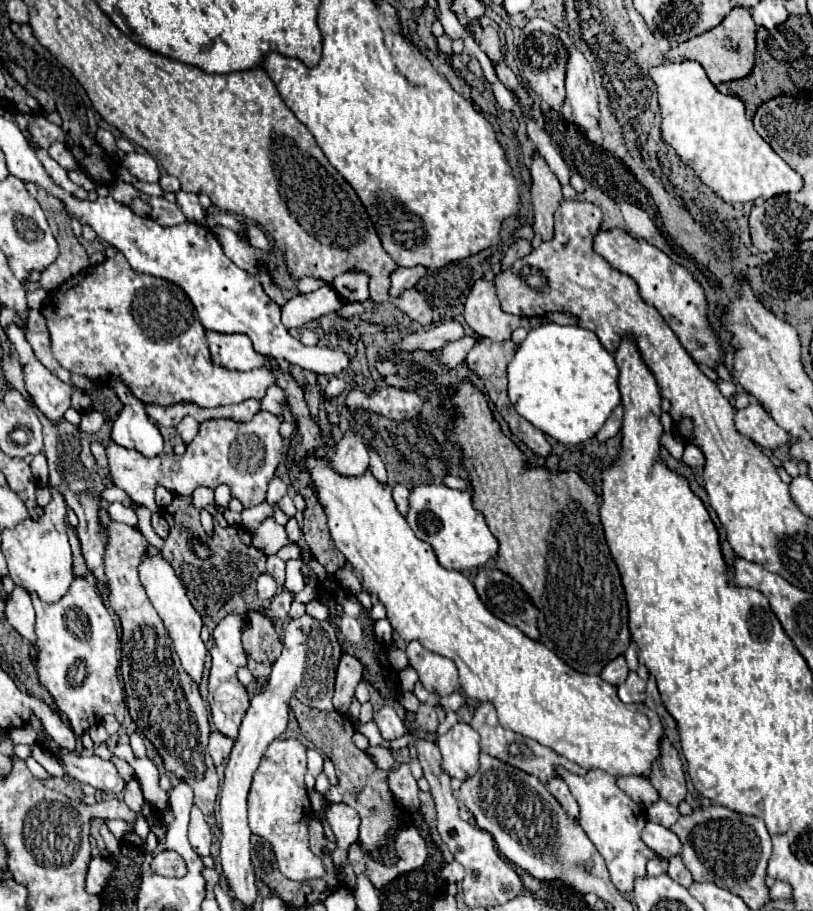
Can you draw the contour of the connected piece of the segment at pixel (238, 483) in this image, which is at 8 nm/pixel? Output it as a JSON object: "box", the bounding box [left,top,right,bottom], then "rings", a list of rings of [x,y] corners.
{"box":[106,411,282,511],"rings":[[[258,411],[250,421],[240,423],[234,419],[210,419],[200,423],[200,431],[182,455],[160,453],[146,457],[134,449],[116,443],[106,445],[110,459],[110,473],[116,487],[128,493],[134,505],[146,505],[156,511],[154,489],[158,485],[180,495],[192,495],[196,487],[216,489],[226,483],[232,497],[244,507],[260,505],[266,501],[266,487],[282,459],[282,437],[278,433],[280,419],[268,411]]]}

